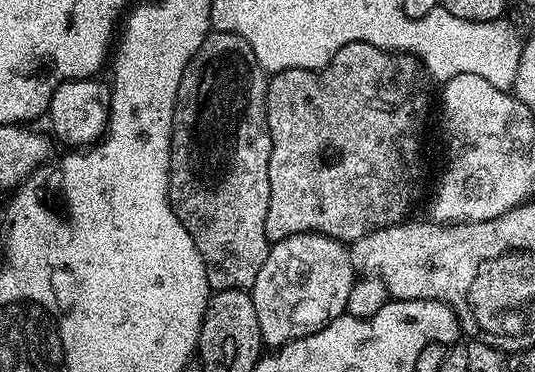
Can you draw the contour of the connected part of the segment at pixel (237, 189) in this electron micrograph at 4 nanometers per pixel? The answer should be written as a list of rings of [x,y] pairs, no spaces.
[[[211,30],[186,67],[186,71],[182,75],[182,84],[178,87],[178,102],[174,109],[174,128],[170,142],[170,208],[176,213],[176,217],[184,225],[184,229],[188,229],[188,233],[204,261],[206,276],[214,291],[227,291],[228,289],[244,291],[253,287],[256,273],[260,273],[260,265],[264,265],[272,246],[270,240],[266,238],[264,229],[264,221],[268,217],[268,197],[270,196],[268,161],[272,157],[272,137],[270,136],[270,126],[266,120],[267,82],[267,72],[263,71],[261,65],[256,61],[248,41],[244,41],[242,35]]]

